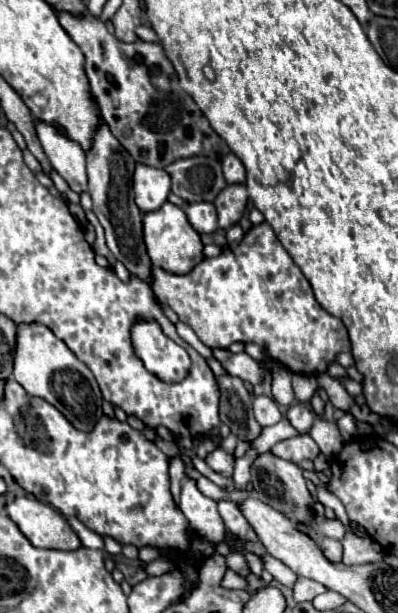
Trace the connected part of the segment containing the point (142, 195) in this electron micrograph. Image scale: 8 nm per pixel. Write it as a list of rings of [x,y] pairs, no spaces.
[[[136,165],[134,171],[134,199],[140,211],[158,209],[170,193],[170,175],[164,169],[150,165]]]

